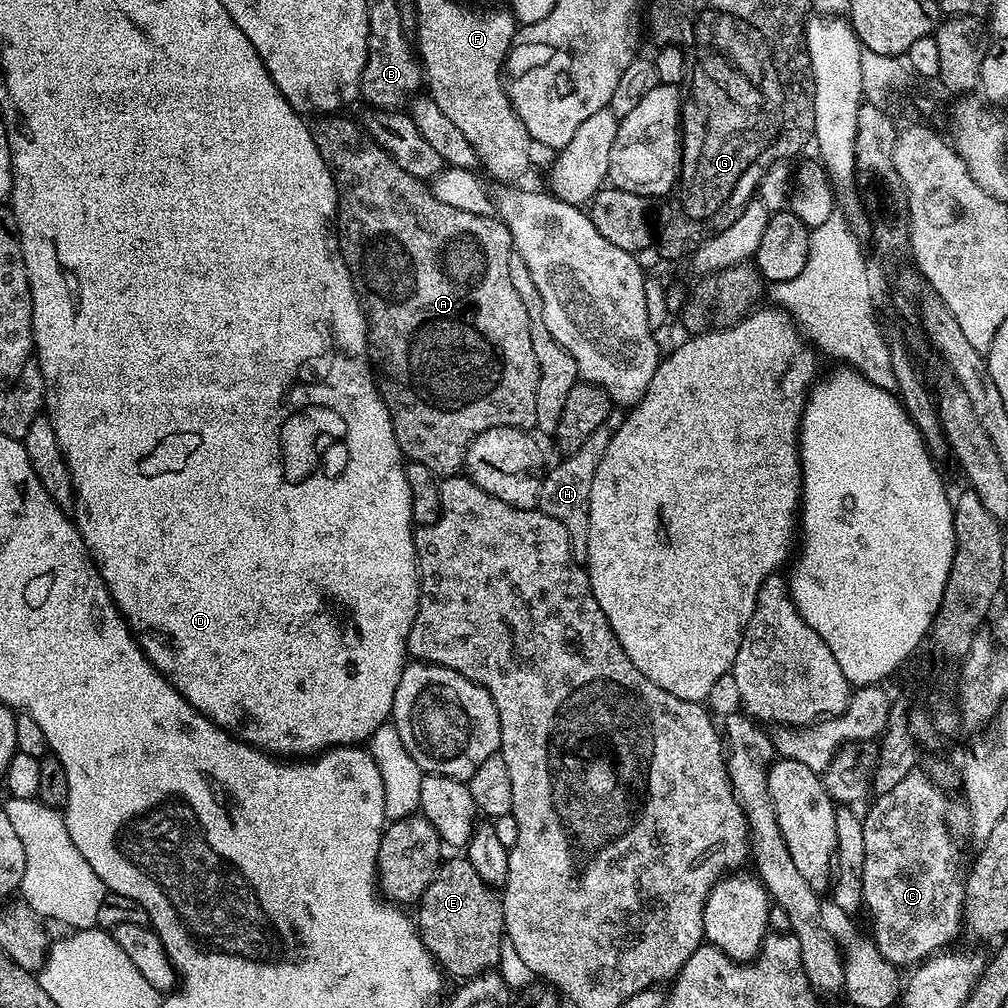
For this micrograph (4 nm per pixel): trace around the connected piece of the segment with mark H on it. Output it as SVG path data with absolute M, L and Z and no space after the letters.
M605 426L594 430L578 450L567 453L561 464L547 469L541 482L539 511L550 518L562 522L566 526L566 534L572 543L572 557L584 562L588 559L588 531L590 530L590 486L594 486L594 474L598 470L598 462L602 462L602 454L606 454L606 446L610 446L613 429Z

